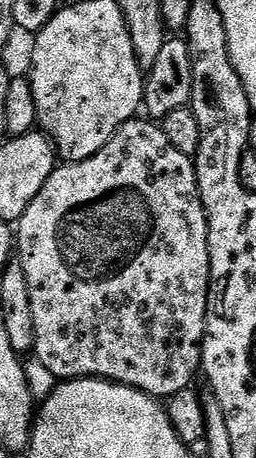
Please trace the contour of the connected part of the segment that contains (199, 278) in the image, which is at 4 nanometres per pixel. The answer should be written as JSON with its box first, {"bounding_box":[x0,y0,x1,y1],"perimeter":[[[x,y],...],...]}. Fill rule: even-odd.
{"bounding_box":[17,119,211,399],"perimeter":[[[132,119],[124,123],[122,127],[115,132],[113,139],[109,139],[109,143],[105,143],[105,147],[101,147],[101,151],[97,151],[97,155],[93,155],[84,161],[60,164],[51,172],[49,179],[45,183],[45,187],[41,187],[37,199],[33,199],[33,203],[29,203],[25,215],[17,222],[17,260],[21,263],[21,267],[25,271],[25,279],[29,279],[29,303],[33,303],[33,331],[35,332],[34,360],[45,363],[45,368],[53,371],[53,375],[57,379],[98,377],[105,381],[115,381],[118,385],[128,385],[134,389],[139,389],[141,392],[148,393],[150,397],[156,399],[166,399],[177,395],[177,391],[185,391],[186,389],[192,388],[194,381],[191,380],[194,379],[195,373],[197,377],[203,364],[203,338],[207,336],[207,300],[209,299],[209,287],[211,286],[209,227],[207,226],[207,212],[205,211],[203,200],[199,194],[199,184],[197,183],[197,175],[195,174],[194,160],[185,155],[181,155],[181,151],[177,151],[177,147],[173,147],[173,143],[169,143],[169,139],[165,139],[162,128],[160,128],[154,120],[139,120],[140,119]]]}

